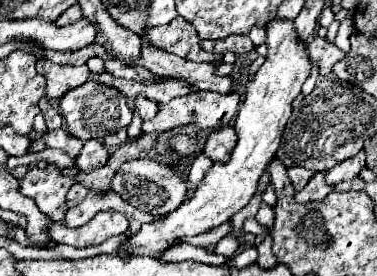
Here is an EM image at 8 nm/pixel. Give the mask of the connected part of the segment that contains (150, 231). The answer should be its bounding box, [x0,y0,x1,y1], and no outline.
[119,19,311,257]

